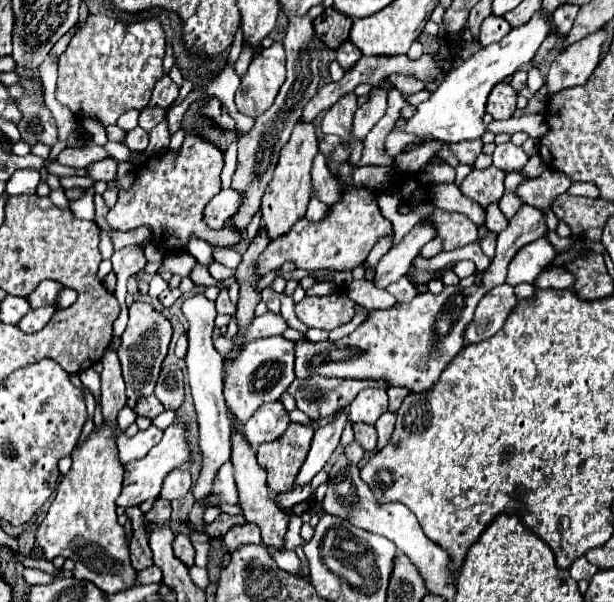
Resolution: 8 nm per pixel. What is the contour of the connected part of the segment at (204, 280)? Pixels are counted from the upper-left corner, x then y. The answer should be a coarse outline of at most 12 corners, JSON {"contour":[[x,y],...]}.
{"contour":[[198,264],[190,275],[196,286],[218,285],[205,265]]}

